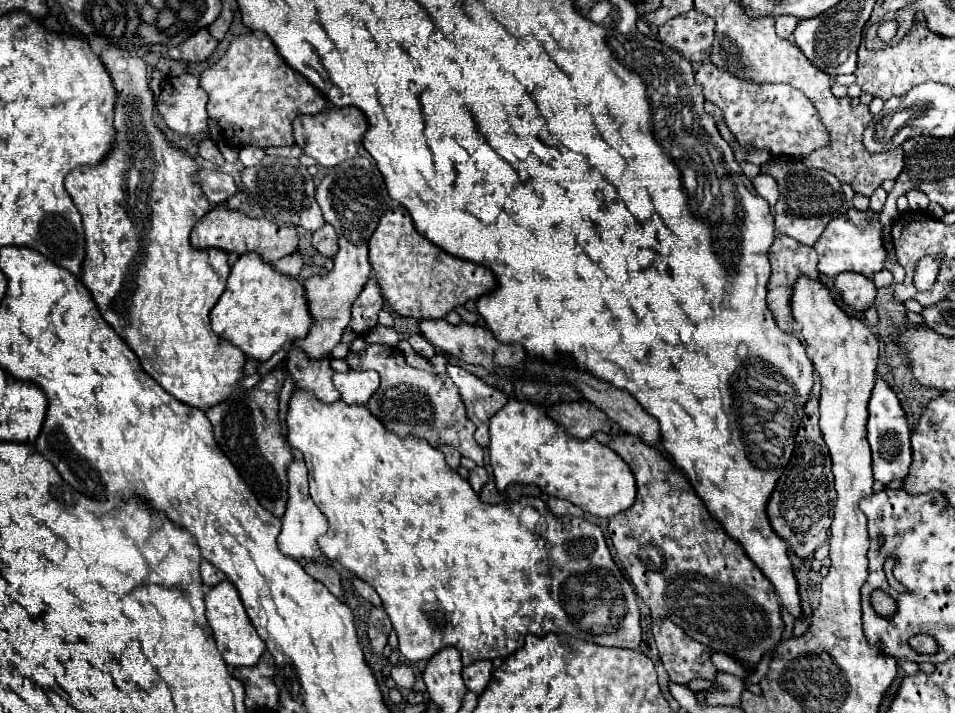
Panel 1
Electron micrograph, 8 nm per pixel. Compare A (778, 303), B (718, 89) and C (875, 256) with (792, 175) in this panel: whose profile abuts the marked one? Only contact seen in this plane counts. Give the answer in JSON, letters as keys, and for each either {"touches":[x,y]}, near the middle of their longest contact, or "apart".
{"A":{"touches":[794,238]},"B":{"touches":[788,157]},"C":{"touches":[829,222]}}

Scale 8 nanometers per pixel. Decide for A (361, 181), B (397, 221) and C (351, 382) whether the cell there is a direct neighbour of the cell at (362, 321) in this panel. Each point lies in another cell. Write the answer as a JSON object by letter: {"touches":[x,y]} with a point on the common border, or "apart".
{"A":{"touches":[356,299]},"B":{"touches":[379,287]},"C":"apart"}

